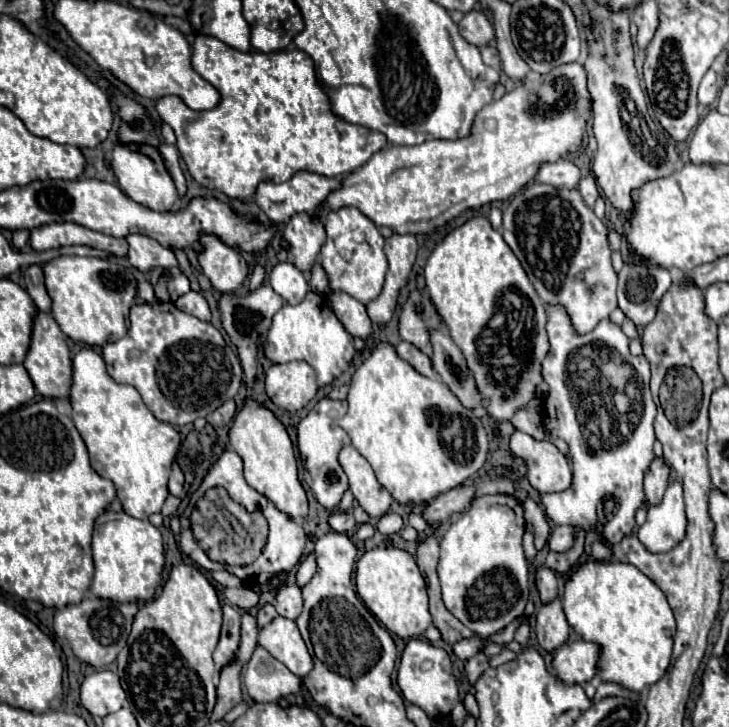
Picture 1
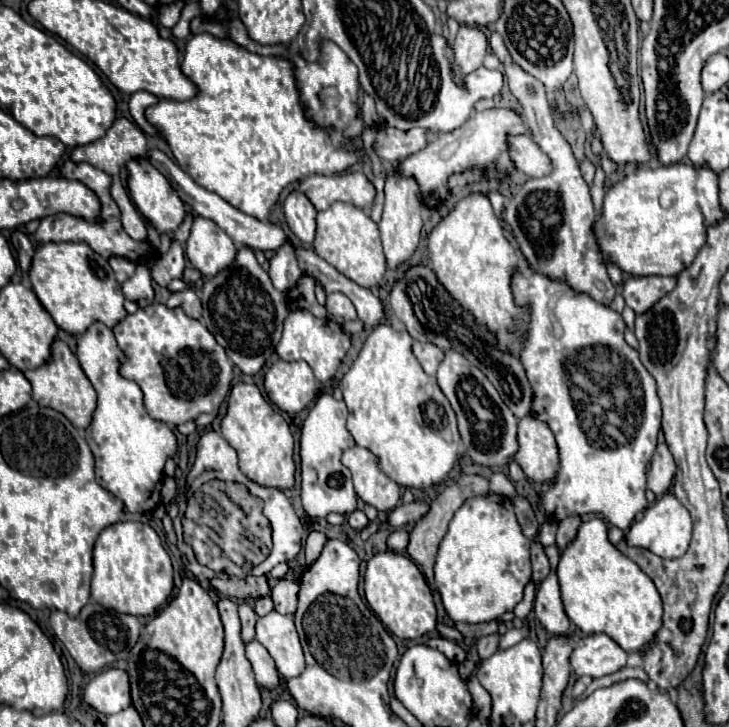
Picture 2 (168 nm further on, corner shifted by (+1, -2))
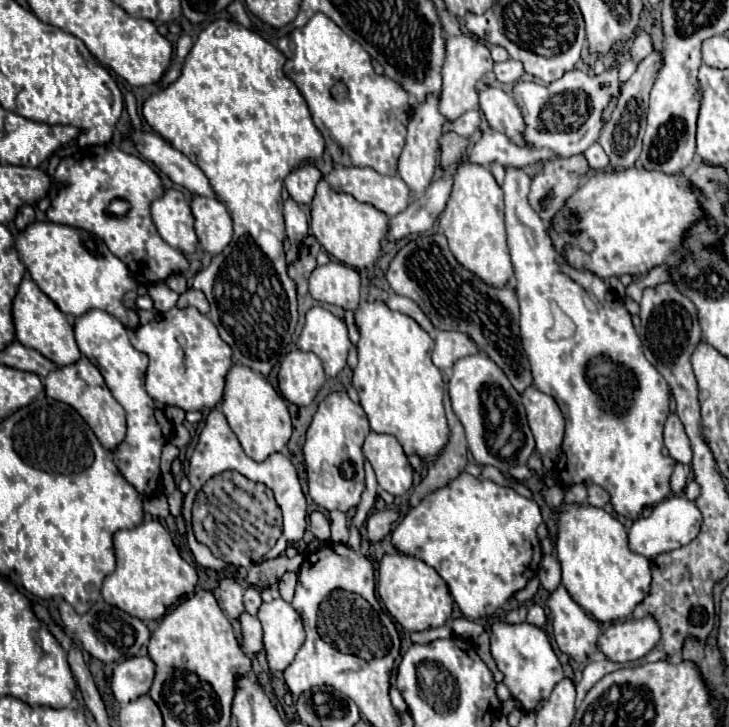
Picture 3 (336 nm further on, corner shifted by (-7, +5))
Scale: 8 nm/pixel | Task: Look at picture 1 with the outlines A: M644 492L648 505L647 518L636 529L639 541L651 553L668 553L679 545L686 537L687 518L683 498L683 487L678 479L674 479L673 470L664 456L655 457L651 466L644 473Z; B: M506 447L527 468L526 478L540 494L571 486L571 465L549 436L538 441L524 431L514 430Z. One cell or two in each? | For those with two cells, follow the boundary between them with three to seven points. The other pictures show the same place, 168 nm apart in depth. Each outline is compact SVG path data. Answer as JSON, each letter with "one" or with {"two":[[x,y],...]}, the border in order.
{"A":{"two":[[673,478],[660,500],[656,504],[648,505]]},"B":"one"}

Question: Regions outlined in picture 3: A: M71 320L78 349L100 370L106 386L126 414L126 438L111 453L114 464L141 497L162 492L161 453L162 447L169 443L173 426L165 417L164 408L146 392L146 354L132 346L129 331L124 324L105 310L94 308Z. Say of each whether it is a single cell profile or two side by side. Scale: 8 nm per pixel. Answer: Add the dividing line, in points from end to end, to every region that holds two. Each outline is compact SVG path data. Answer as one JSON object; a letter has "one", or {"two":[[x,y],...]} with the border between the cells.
{"A":"one"}

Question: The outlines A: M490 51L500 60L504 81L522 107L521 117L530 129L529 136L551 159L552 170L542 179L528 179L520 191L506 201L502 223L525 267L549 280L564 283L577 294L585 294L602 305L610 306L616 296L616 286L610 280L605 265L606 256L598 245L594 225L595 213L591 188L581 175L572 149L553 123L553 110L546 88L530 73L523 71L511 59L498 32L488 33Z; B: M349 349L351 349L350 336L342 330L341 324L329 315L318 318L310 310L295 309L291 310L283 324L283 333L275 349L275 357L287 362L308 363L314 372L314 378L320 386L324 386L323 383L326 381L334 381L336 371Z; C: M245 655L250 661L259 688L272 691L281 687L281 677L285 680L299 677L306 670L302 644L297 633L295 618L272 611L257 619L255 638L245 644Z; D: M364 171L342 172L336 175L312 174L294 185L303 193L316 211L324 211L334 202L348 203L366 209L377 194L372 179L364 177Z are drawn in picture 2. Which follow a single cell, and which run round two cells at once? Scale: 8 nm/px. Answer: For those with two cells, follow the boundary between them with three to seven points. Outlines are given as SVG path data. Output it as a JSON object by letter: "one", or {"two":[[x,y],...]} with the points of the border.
{"A":"one","B":"one","C":{"two":[[254,638],[270,655],[281,676]]},"D":"one"}

